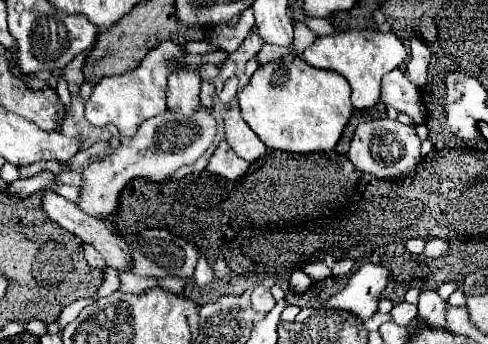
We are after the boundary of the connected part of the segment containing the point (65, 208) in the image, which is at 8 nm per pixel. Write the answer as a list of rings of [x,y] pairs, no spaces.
[[[47,190],[43,196],[43,208],[49,220],[57,222],[61,228],[67,228],[71,234],[75,234],[83,242],[91,244],[97,252],[101,252],[107,266],[115,270],[129,268],[129,252],[125,238],[115,236],[115,232],[111,232],[99,218],[89,216],[87,212],[79,210],[79,206],[67,202],[51,190]]]

